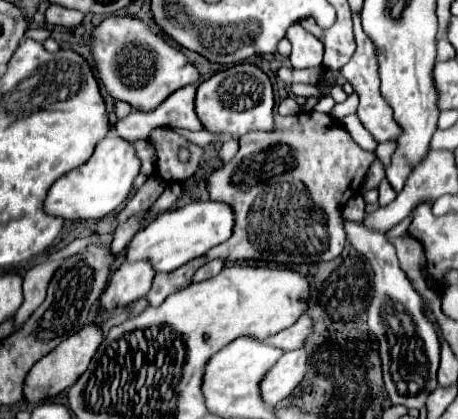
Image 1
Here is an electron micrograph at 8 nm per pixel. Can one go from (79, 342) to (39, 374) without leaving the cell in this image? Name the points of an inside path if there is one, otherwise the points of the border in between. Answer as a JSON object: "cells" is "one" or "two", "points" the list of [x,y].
{"cells":"one","points":[[64,364]]}

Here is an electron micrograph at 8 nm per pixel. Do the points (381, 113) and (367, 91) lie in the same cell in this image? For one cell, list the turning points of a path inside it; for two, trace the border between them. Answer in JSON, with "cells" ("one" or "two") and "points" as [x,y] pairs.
{"cells":"one","points":[[381,108]]}

